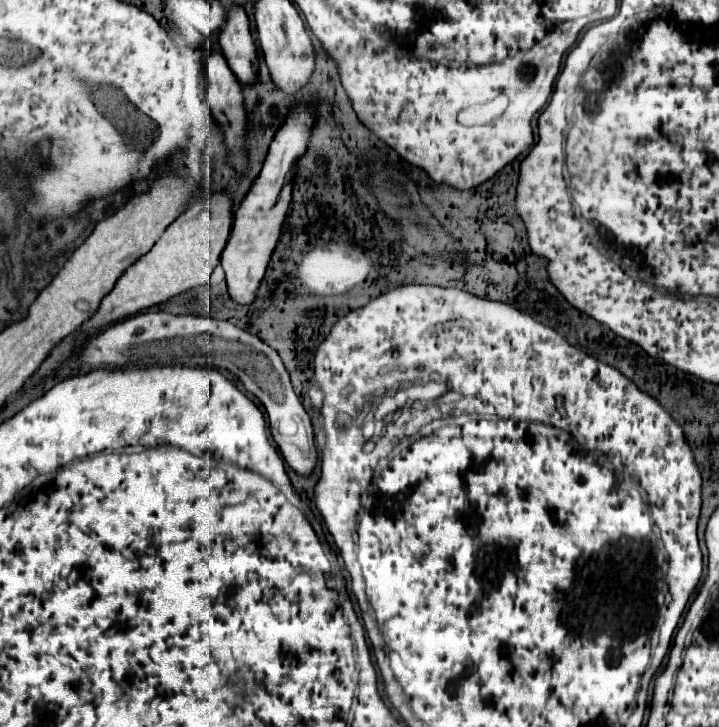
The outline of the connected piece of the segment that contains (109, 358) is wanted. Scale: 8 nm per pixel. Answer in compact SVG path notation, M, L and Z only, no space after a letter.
M168 312L136 314L132 318L108 326L98 336L94 336L84 348L80 360L92 368L156 366L156 364L226 368L234 376L238 376L246 386L246 390L258 396L260 402L264 404L270 420L272 438L278 444L286 462L298 474L304 476L308 476L314 470L316 446L314 446L312 424L302 408L302 402L294 394L290 376L280 356L258 336L252 336L226 320L214 320L206 316L172 316Z

